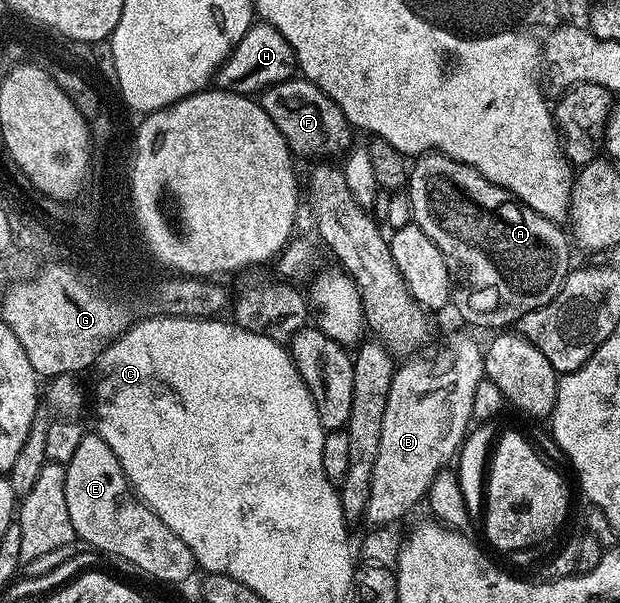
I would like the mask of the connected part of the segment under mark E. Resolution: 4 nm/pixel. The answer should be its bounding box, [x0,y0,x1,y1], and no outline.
[64,432,196,582]

